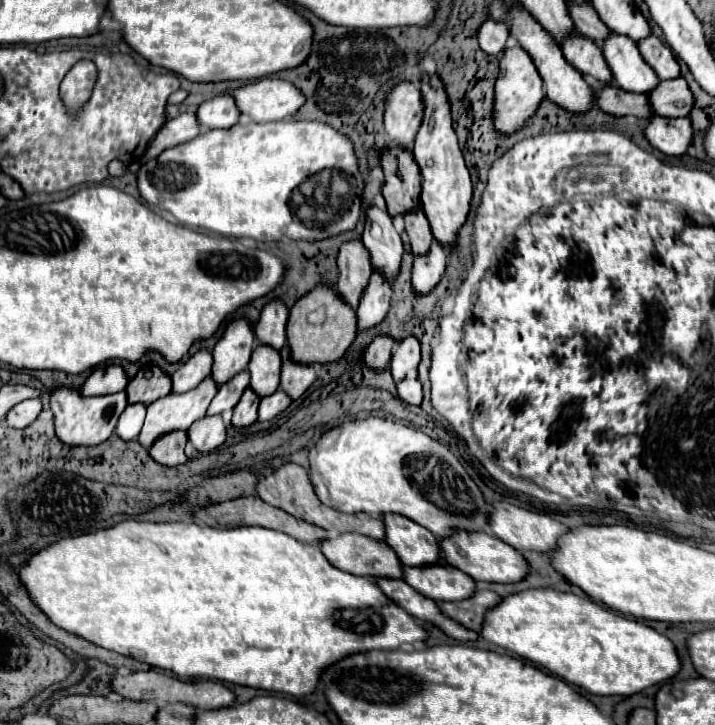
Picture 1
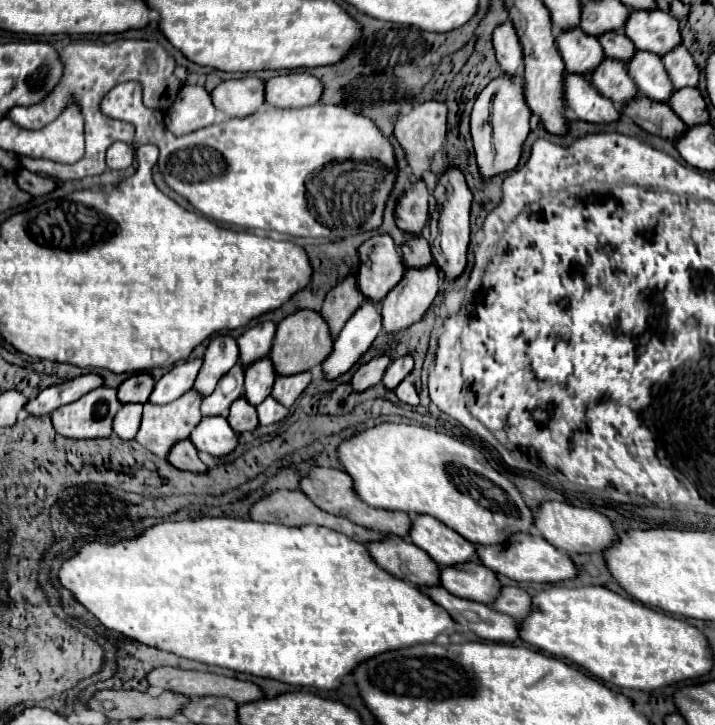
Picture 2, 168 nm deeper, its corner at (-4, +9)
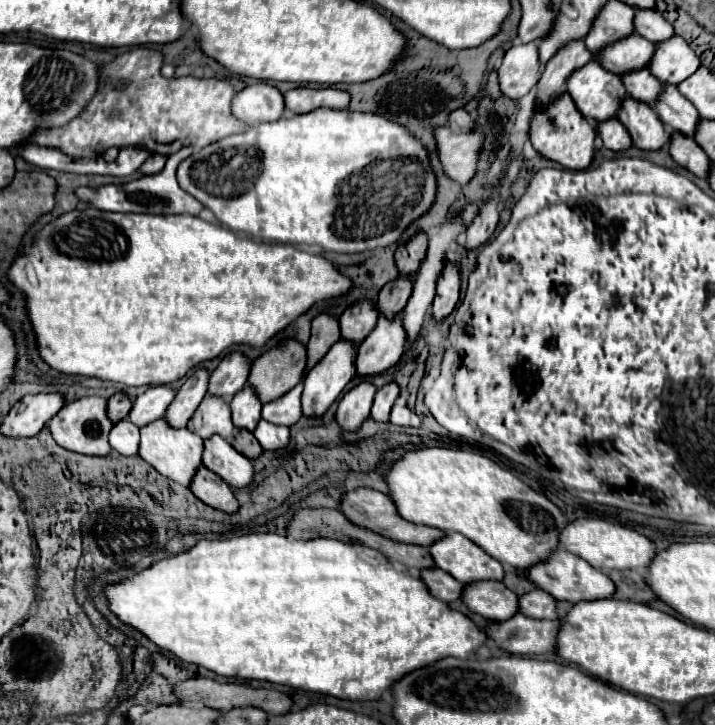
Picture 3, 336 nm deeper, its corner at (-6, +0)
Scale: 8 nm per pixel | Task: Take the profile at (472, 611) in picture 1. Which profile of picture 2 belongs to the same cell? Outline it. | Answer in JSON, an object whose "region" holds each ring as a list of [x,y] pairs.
{"region":[[[502,586],[498,598],[492,602],[492,610],[512,618],[526,616],[528,608],[530,608],[530,596],[516,586]]]}

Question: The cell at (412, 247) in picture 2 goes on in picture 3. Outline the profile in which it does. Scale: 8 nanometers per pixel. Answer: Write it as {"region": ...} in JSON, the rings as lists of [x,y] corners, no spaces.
{"region":[[[398,277],[396,281],[388,283],[384,289],[380,289],[378,299],[374,307],[382,317],[396,317],[404,307],[406,301],[410,299],[410,289],[412,289],[412,279],[410,277]]]}

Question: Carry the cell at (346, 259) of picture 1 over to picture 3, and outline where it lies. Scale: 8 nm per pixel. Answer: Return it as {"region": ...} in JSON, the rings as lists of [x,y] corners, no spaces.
{"region":[[[318,315],[312,319],[312,335],[306,345],[306,369],[304,375],[330,351],[330,347],[340,341],[340,325],[332,315]]]}

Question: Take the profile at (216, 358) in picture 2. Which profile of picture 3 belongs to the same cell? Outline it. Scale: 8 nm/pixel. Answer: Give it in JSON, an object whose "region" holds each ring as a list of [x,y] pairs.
{"region":[[[196,369],[186,379],[186,383],[176,391],[176,397],[170,403],[170,407],[166,409],[164,419],[170,421],[170,425],[174,425],[174,429],[186,427],[188,419],[194,415],[194,409],[206,397],[206,387],[208,387],[208,371]]]}

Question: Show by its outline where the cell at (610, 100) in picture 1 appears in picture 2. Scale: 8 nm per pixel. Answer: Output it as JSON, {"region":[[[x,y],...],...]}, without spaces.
{"region":[[[640,94],[636,96],[636,100],[630,100],[628,104],[624,104],[622,114],[632,118],[632,122],[642,130],[668,140],[674,140],[686,128],[686,124],[672,112],[668,104],[648,100],[646,96],[640,96]]]}

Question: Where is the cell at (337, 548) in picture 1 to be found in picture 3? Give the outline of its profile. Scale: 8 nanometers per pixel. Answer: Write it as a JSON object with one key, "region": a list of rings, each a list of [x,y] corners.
{"region":[[[426,569],[422,571],[422,581],[428,585],[430,593],[446,603],[454,603],[462,599],[462,589],[464,585],[460,581],[456,581],[454,577],[450,577],[450,573],[442,571],[442,569]]]}

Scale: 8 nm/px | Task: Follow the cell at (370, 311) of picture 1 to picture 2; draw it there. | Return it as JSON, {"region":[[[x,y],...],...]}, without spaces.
{"region":[[[366,300],[346,322],[336,338],[332,354],[322,364],[326,378],[338,378],[340,374],[348,372],[352,364],[370,348],[380,330],[380,304],[372,304],[370,300]]]}

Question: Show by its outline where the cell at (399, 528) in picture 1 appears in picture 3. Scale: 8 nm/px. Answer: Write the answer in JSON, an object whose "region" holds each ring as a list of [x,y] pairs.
{"region":[[[446,535],[430,547],[430,553],[436,567],[444,569],[464,585],[488,579],[504,579],[504,567],[464,535]]]}

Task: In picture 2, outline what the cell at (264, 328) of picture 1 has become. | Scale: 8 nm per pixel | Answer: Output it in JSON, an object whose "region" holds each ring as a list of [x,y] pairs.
{"region":[[[262,322],[262,324],[256,324],[252,330],[246,330],[238,338],[240,362],[248,366],[268,356],[268,352],[272,350],[272,336],[276,336],[276,328],[278,326],[274,322]]]}

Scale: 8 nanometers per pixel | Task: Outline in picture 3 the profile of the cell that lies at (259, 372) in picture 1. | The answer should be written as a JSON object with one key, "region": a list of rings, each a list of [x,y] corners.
{"region":[[[246,385],[230,401],[230,413],[232,413],[234,427],[254,431],[254,425],[258,425],[260,421],[260,409],[262,409],[262,403],[258,401],[254,389]]]}

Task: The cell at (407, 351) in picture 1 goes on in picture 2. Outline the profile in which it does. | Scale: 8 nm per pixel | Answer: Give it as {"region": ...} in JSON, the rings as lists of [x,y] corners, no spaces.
{"region":[[[410,354],[396,358],[396,360],[388,366],[388,370],[386,370],[386,374],[384,374],[382,384],[384,384],[386,388],[394,390],[394,388],[404,380],[404,376],[406,376],[412,368],[414,368],[414,358],[412,358]]]}

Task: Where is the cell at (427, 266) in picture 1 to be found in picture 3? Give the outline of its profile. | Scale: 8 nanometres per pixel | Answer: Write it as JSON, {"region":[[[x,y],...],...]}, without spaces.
{"region":[[[396,315],[392,321],[386,317],[378,319],[378,325],[374,331],[362,341],[356,353],[356,375],[358,377],[372,377],[378,373],[384,373],[392,365],[398,363],[398,359],[404,355],[404,343],[406,333],[402,327],[402,317]]]}

